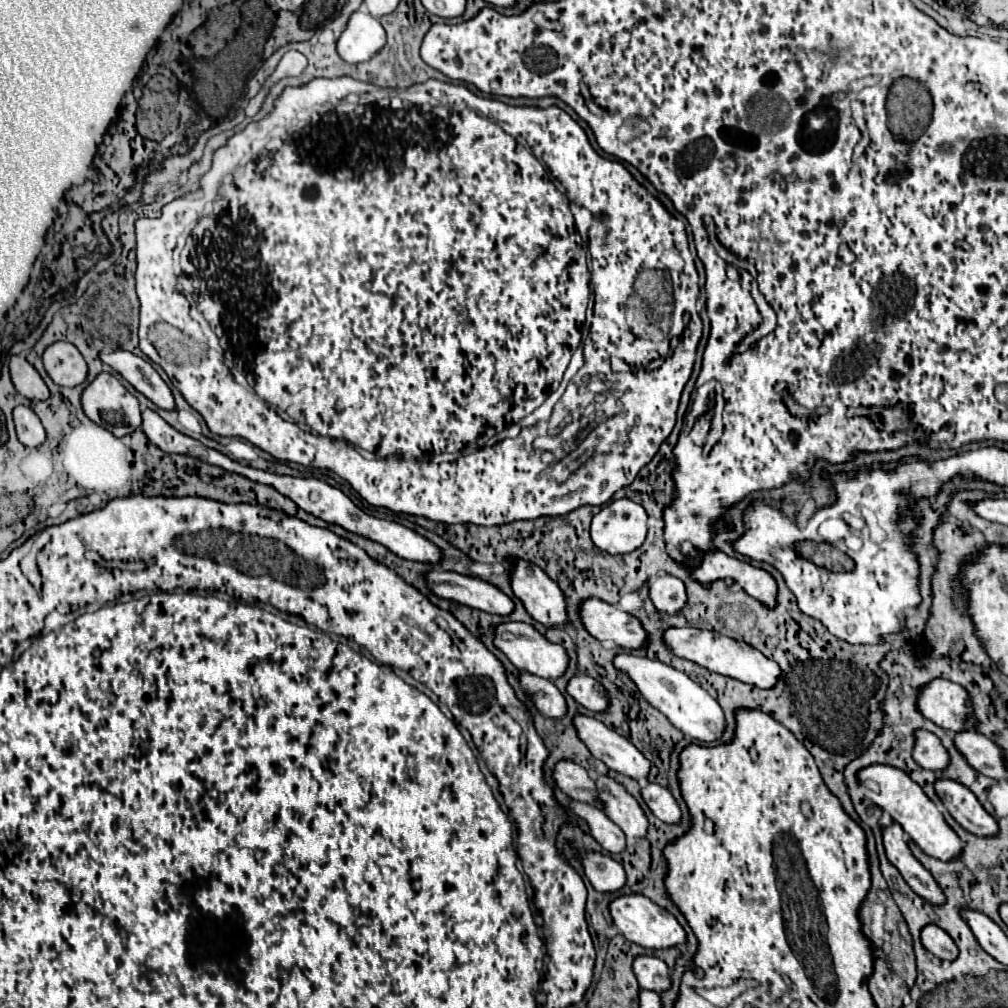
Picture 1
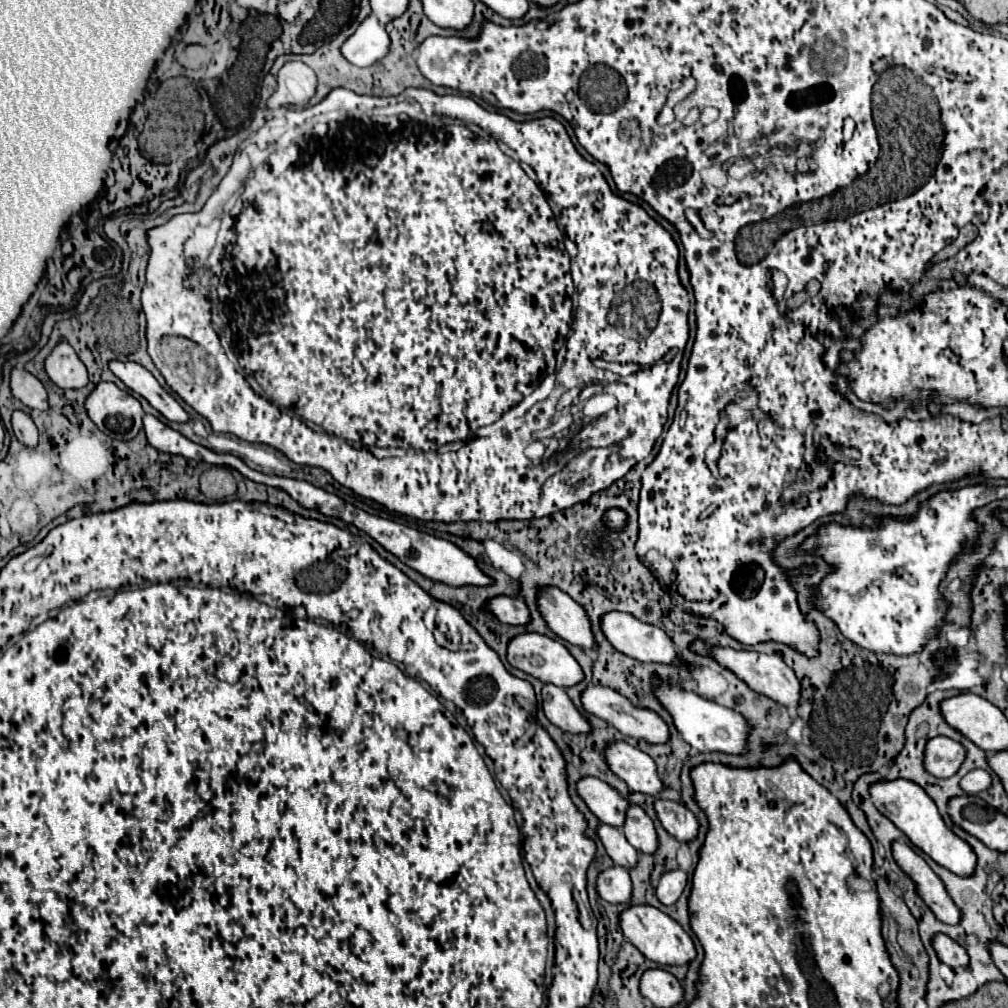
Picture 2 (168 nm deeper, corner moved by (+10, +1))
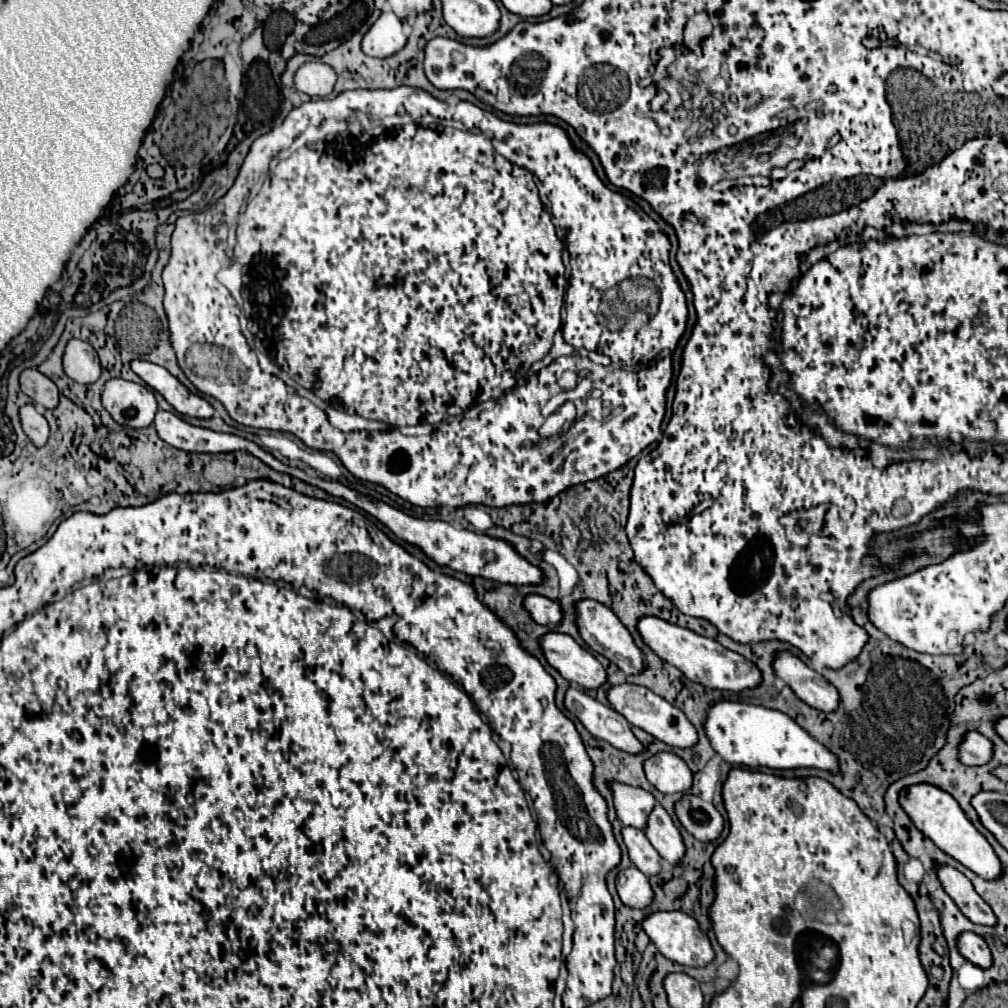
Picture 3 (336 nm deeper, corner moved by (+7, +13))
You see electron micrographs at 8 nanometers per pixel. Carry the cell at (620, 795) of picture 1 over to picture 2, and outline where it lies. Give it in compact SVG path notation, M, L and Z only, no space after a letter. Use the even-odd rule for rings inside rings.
M629 805L625 811L625 823L621 827L627 841L643 851L643 853L655 853L657 849L657 833L653 827L653 821L645 815L645 811L639 805Z

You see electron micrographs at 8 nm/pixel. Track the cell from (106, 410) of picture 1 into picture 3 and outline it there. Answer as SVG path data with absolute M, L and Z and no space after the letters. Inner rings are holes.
M110 379L104 385L102 405L114 421L134 429L152 425L158 411L156 397L150 389L124 379Z

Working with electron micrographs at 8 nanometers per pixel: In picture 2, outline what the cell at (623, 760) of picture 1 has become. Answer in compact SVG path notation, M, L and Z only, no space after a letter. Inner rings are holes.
M625 741L609 743L603 749L603 757L609 769L619 779L623 779L631 791L657 795L663 789L663 783L657 775L655 761L647 753L631 747L629 743Z

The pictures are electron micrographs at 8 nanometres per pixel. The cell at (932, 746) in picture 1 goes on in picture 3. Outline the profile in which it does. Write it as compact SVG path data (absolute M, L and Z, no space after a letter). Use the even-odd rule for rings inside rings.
M970 731L960 747L960 761L966 765L986 765L994 755L994 743L980 735L978 731Z

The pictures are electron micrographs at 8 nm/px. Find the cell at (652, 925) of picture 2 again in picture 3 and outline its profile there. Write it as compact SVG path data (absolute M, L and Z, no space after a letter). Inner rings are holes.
M656 911L648 919L644 919L642 927L648 933L650 941L658 947L658 951L664 957L668 957L670 961L676 961L676 963L686 965L686 967L706 967L716 957L708 935L700 929L698 921L694 917L690 917L690 915L686 915L686 913L678 913L678 911L662 913L662 911Z

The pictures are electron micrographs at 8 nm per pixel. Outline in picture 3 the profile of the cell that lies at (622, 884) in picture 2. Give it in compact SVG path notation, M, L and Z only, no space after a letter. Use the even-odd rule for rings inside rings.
M630 867L620 873L616 889L622 903L632 909L646 909L654 901L654 891L650 887L648 877L636 867Z

